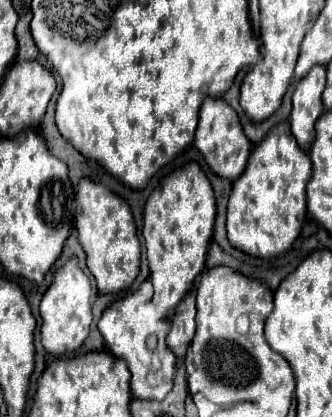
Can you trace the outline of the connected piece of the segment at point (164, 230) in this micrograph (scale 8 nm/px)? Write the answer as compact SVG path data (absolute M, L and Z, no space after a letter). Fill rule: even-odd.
M196 162L170 172L150 194L144 206L142 238L150 264L150 282L154 286L154 306L162 318L170 318L180 296L194 286L204 268L204 256L212 240L216 216L214 190L208 176Z

